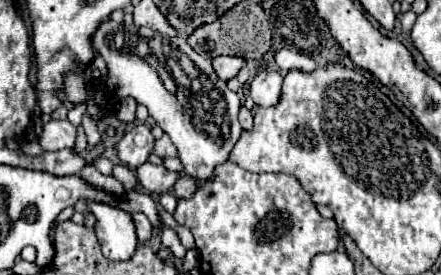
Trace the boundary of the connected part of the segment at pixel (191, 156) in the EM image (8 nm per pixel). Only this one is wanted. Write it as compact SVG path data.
M108 20L108 22L100 24L100 28L96 30L94 40L92 40L96 52L106 60L108 70L110 70L110 76L106 82L108 90L112 90L116 96L132 96L138 104L144 104L148 108L150 116L156 120L156 124L172 138L172 144L178 148L178 158L186 166L186 172L200 182L212 180L214 168L228 160L228 154L234 148L234 144L238 142L240 132L242 132L242 126L238 122L238 110L240 110L238 94L228 90L226 82L222 82L212 72L216 94L210 94L210 110L206 110L208 112L208 116L206 116L208 126L206 126L206 130L200 130L194 126L192 116L188 116L184 112L182 104L178 104L176 96L164 88L158 72L144 58L140 58L128 50L118 50L116 36L118 34L112 28L112 20Z

